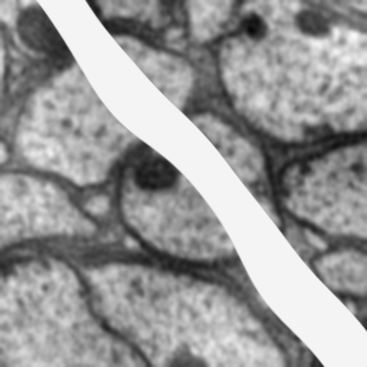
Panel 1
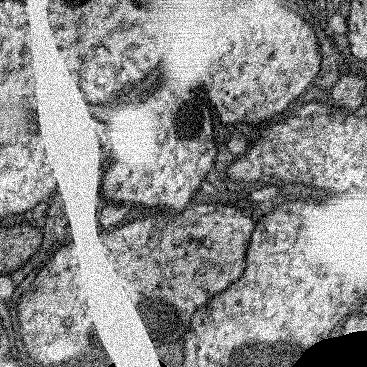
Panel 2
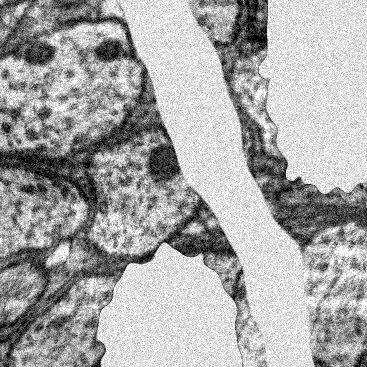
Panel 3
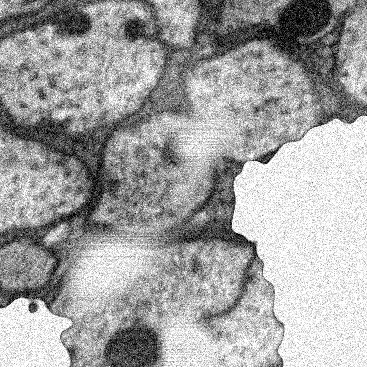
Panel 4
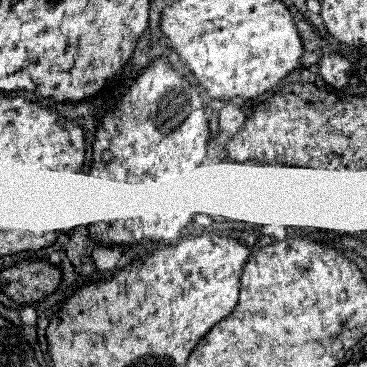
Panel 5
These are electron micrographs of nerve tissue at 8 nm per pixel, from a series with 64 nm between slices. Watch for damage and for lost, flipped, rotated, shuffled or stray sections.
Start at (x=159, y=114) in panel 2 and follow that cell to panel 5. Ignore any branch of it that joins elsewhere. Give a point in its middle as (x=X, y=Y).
(x=149, y=155)

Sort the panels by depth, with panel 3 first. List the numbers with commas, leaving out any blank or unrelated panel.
3, 4, 1, 5, 2

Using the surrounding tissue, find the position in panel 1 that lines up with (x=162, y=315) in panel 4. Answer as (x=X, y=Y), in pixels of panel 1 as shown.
(x=165, y=338)

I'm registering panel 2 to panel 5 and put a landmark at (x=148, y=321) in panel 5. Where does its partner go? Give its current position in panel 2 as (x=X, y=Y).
(x=153, y=265)

